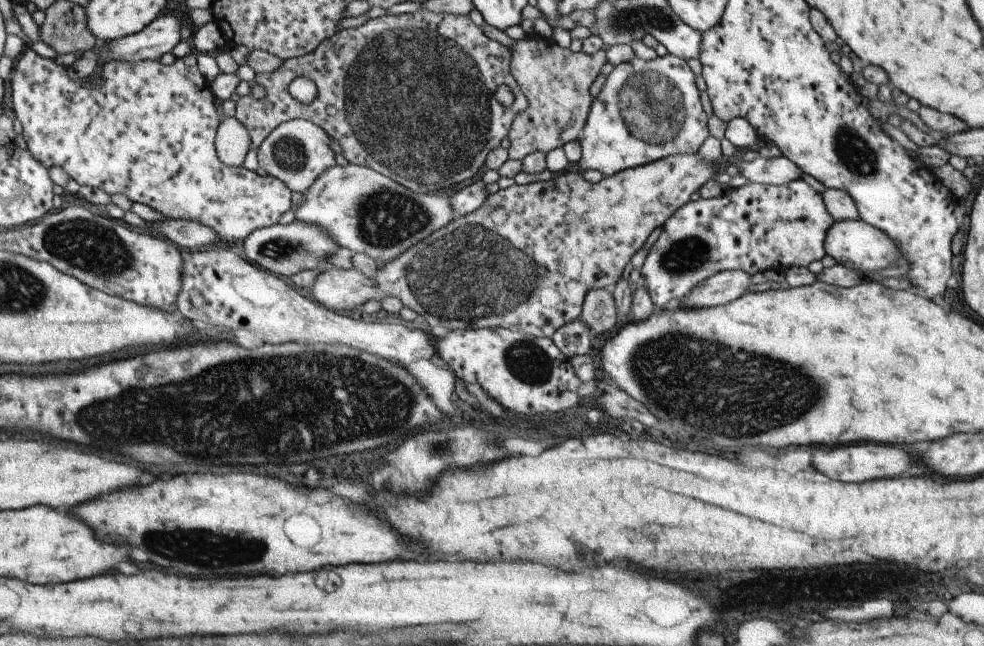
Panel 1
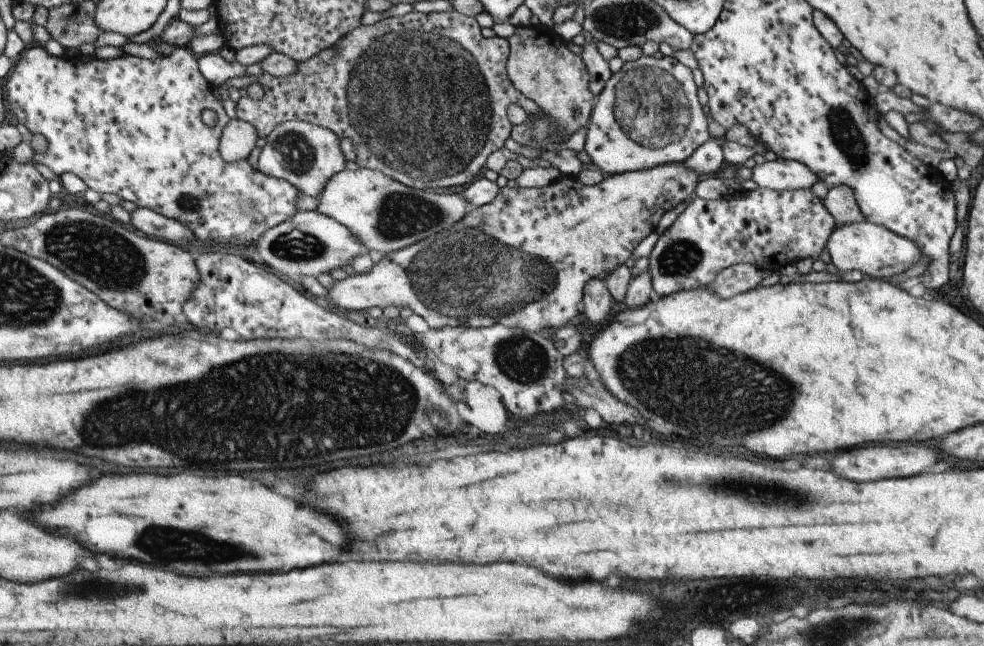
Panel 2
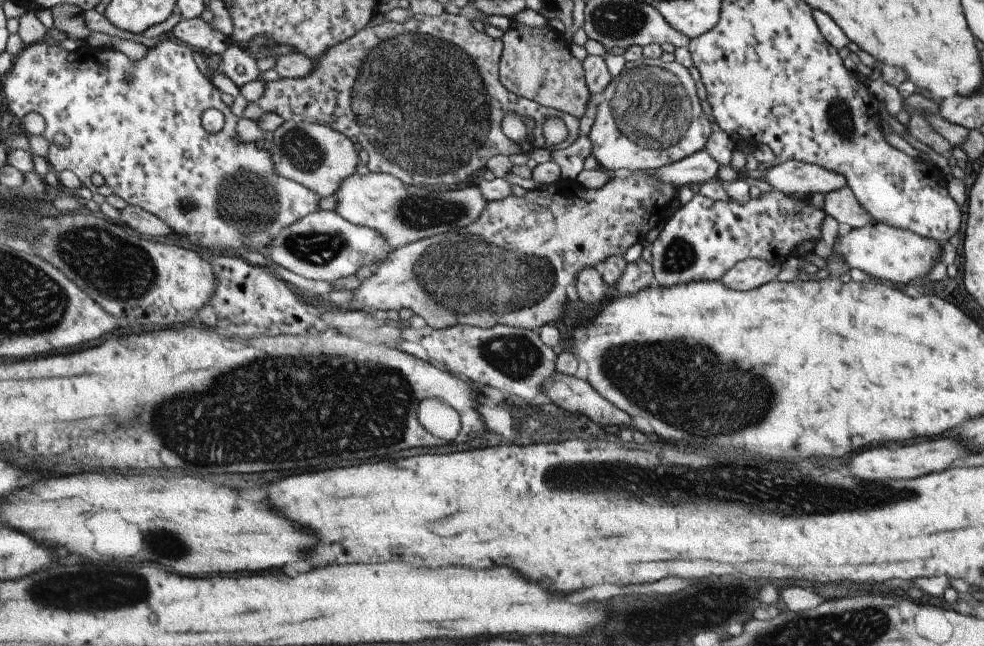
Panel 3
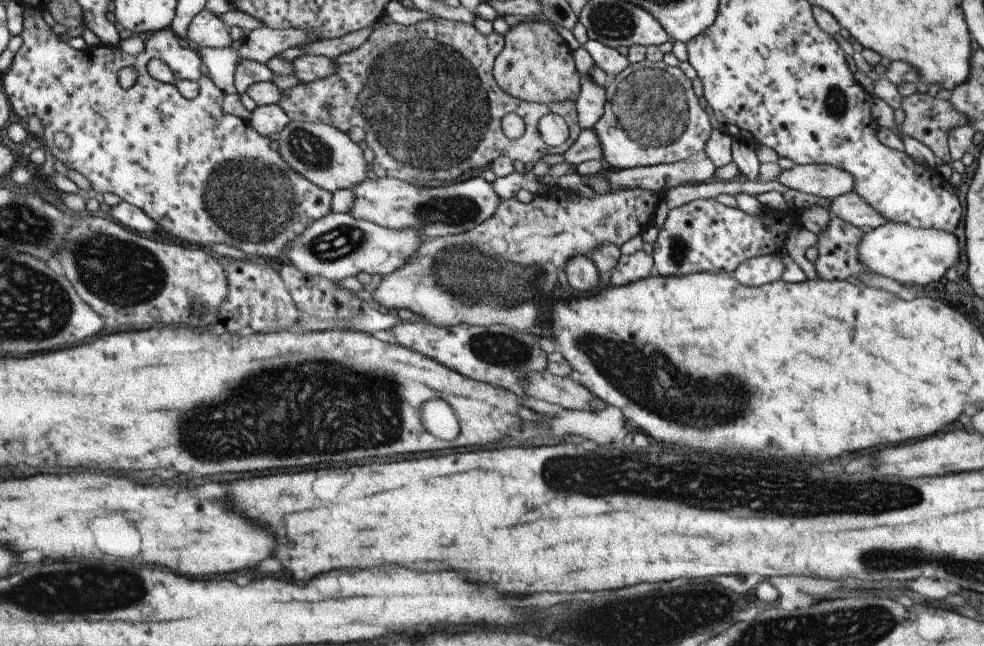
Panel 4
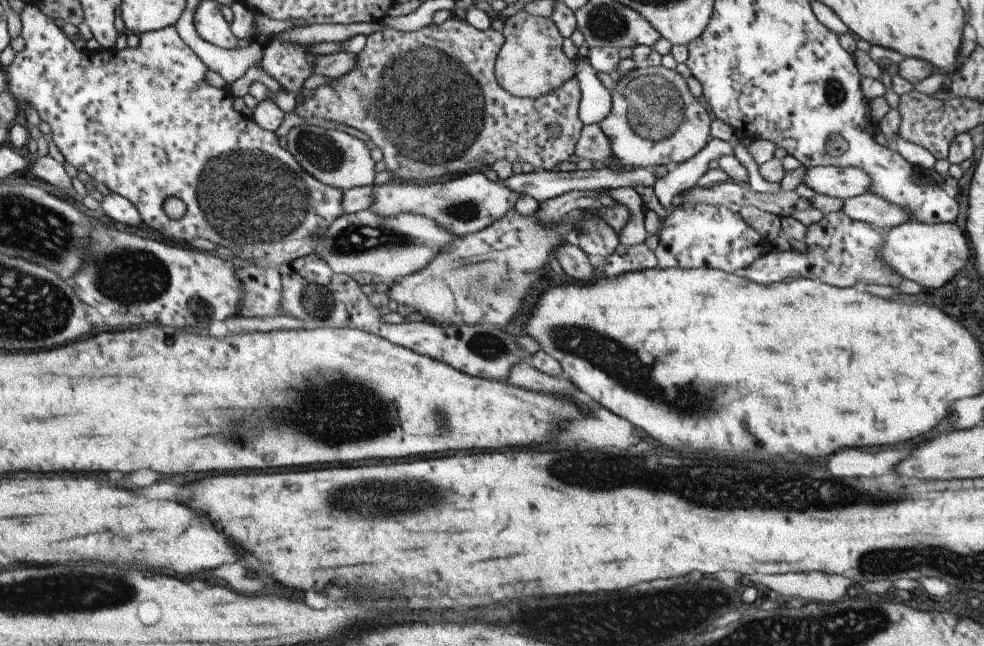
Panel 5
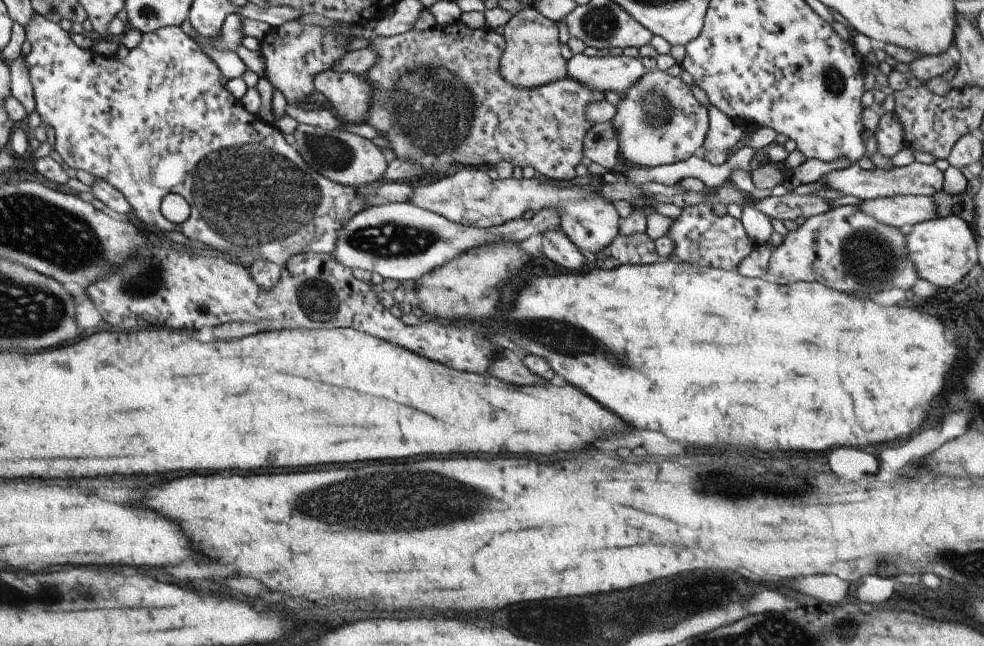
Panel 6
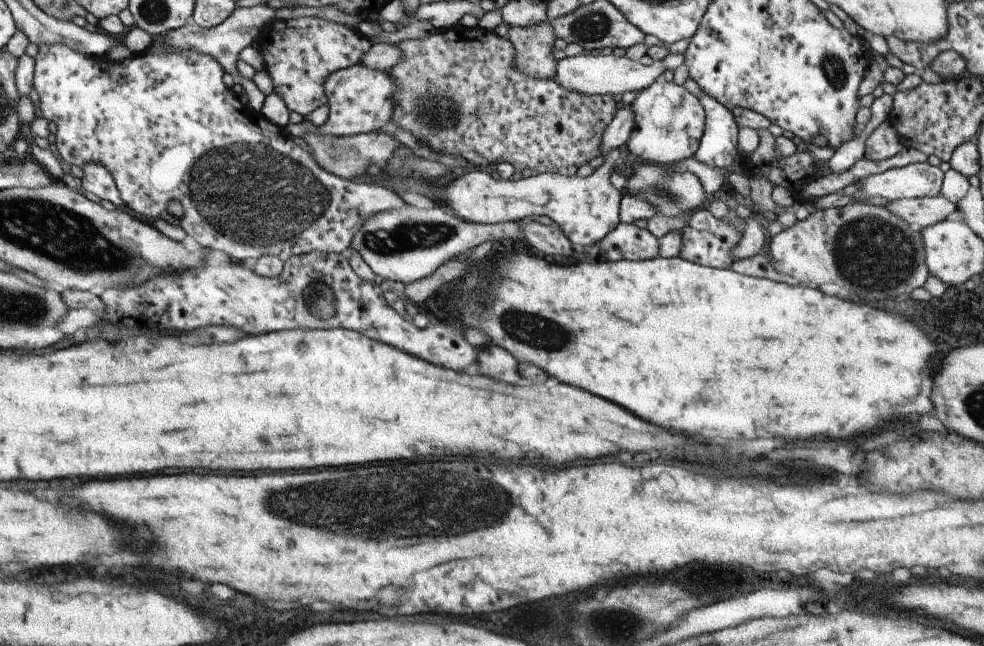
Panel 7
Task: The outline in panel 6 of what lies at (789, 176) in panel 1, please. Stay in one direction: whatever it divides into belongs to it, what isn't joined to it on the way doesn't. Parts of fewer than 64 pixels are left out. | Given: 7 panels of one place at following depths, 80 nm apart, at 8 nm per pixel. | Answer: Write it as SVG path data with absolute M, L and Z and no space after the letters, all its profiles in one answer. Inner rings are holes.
M913 161L902 167L893 167L884 171L870 166L864 167L862 163L855 162L844 169L832 170L827 174L822 174L817 181L827 186L827 190L837 190L843 195L856 196L860 199L879 199L885 197L898 197L899 195L919 195L931 197L935 193L942 191L942 172L934 165L926 165Z

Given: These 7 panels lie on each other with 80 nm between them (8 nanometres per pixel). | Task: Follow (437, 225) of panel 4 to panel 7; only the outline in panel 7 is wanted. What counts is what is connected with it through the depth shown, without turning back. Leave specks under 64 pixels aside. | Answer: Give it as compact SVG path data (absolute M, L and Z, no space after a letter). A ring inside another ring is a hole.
M619 149L610 150L602 165L585 177L565 176L557 173L539 173L515 182L494 180L488 173L471 170L441 188L433 188L431 198L440 203L442 210L455 218L470 223L500 223L547 216L567 237L570 244L592 245L604 238L620 223L618 206L622 195L609 183L609 174Z

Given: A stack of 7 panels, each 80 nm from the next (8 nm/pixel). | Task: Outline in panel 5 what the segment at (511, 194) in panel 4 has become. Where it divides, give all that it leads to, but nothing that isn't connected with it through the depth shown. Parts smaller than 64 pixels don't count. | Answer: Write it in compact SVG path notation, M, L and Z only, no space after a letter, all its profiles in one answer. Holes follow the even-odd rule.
M607 167L593 169L593 170L579 170L572 172L565 171L537 171L534 170L529 174L520 173L518 175L511 175L508 179L501 181L510 189L517 191L519 194L529 194L531 198L541 202L545 199L550 199L567 191L588 191L595 189L610 189L619 187L631 186L653 186L657 178L654 176L652 168L639 168L633 169L619 169L612 171Z

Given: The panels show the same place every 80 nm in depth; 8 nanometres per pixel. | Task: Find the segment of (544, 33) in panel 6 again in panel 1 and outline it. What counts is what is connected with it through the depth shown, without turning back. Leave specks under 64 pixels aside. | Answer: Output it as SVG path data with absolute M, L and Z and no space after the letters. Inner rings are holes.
M535 34L527 35L519 40L513 41L510 52L510 73L517 83L519 90L528 102L527 108L518 112L508 130L508 140L510 142L508 158L521 160L529 153L539 151L549 152L555 147L562 147L569 140L576 140L581 134L585 124L591 103L592 96L587 91L593 82L599 69L606 63L606 50L601 48L595 54L586 55L581 51L574 53L568 48L561 48L553 40L538 37Z

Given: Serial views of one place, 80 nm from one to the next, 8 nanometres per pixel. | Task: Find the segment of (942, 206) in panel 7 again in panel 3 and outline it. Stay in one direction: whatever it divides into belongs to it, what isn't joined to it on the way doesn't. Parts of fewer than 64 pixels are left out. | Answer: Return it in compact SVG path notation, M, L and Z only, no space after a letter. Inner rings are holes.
M847 186L825 194L822 210L839 224L847 224L852 229L872 222L870 214L857 202Z

